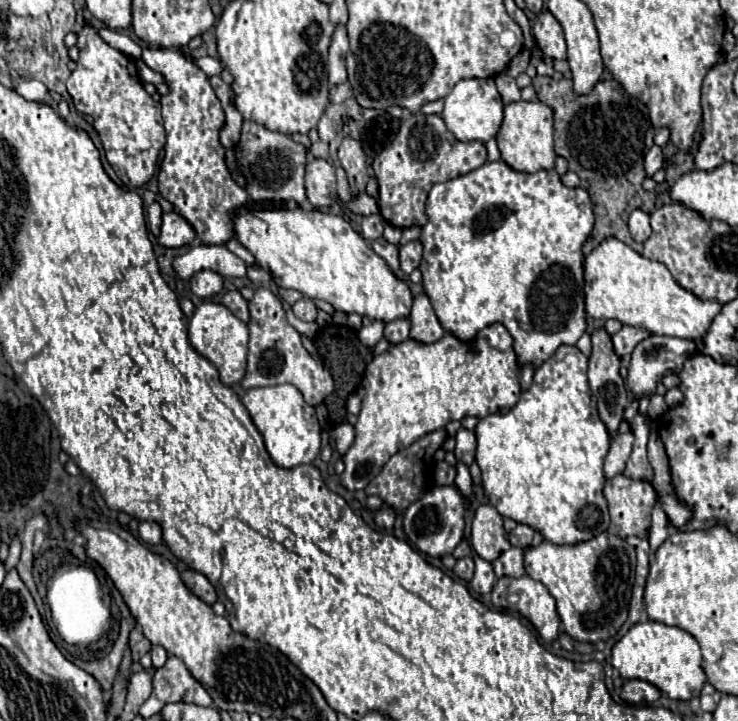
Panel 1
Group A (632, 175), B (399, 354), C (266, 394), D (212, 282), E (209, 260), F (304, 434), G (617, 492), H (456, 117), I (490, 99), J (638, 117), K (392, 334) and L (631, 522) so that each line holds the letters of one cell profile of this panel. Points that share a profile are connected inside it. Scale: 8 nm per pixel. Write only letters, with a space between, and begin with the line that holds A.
A J
B
C F
D
E
G L
H I
K

